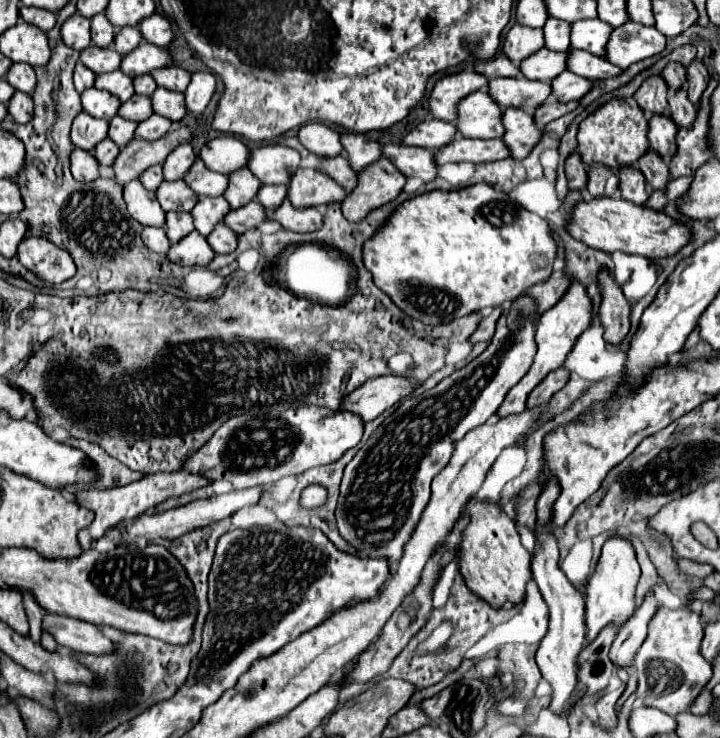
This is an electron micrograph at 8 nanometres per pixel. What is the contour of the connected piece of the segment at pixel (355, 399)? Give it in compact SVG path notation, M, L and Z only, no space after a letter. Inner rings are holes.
M405 376L373 378L373 380L367 380L363 386L359 386L359 390L351 392L351 396L343 400L341 410L355 410L365 422L371 422L387 408L401 402L409 394L413 394L413 390L419 384L421 382L413 384Z

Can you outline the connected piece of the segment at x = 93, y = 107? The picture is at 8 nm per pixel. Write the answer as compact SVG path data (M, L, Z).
M97 88L85 90L81 94L81 100L83 100L83 110L87 110L87 114L91 114L93 118L103 118L103 120L115 118L121 106L119 98Z

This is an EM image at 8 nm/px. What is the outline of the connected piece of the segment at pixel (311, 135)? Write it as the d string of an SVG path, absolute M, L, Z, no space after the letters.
M309 122L307 126L301 126L299 130L301 144L319 158L335 158L343 154L343 146L339 138L341 136L333 128L321 122Z

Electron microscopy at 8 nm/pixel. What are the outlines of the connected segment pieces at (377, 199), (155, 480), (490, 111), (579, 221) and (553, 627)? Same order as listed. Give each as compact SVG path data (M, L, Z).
M387 158L375 162L375 166L367 166L367 170L359 172L359 190L343 202L345 218L361 222L371 210L395 200L403 192L405 182L407 178Z
M181 470L181 472L175 472L175 474L151 474L151 476L143 476L141 480L137 482L131 482L127 486L119 486L119 488L107 488L107 490L79 490L75 492L75 498L81 506L89 508L91 512L95 512L95 520L83 528L79 532L79 544L83 546L83 550L87 550L91 546L93 540L97 540L103 530L101 528L113 528L115 522L123 522L123 518L137 518L141 514L145 514L147 510L159 506L161 502L165 502L167 498L171 496L181 496L181 494L187 494L187 492L193 492L197 488L203 488L203 486L209 486L211 482L199 474L191 474L187 470Z
M477 90L459 102L457 130L463 138L503 138L505 128L501 122L503 108L489 96L489 92Z
M593 198L589 202L579 202L573 210L573 220L569 222L569 234L595 250L619 250L625 254L641 254L647 258L673 256L691 242L691 230L685 222L671 218L665 212L613 198Z
M551 478L543 486L543 494L539 496L539 502L537 502L539 526L535 530L535 536L541 540L541 550L533 556L531 568L533 568L533 578L539 586L539 592L549 606L549 630L547 630L547 636L543 638L539 650L537 650L537 664L539 664L543 678L553 688L553 696L551 696L551 704L549 704L551 712L557 716L567 716L571 712L571 708L577 704L577 700L585 694L585 690L575 692L577 672L579 672L577 658L579 658L579 652L581 652L583 640L585 640L585 626L583 626L583 602L585 600L575 590L575 586L565 578L565 574L559 570L559 564L557 564L559 562L557 542L555 542L551 528L547 526L547 522L551 518L551 506L553 506L557 496L559 496L559 486L557 486L555 478Z

